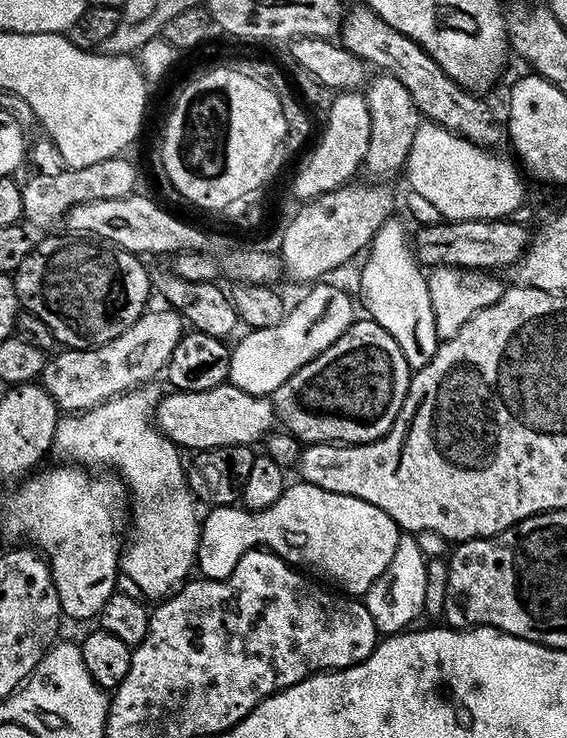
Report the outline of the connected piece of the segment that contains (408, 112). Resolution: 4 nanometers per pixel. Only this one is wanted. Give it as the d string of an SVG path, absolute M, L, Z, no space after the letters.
M380 76L369 83L366 95L371 107L371 140L367 151L365 169L374 174L396 174L405 167L410 150L410 141L418 127L418 109L412 92L404 81L395 76Z

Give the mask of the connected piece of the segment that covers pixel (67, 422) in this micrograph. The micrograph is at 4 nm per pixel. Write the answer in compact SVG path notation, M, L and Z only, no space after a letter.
M115 400L103 404L82 415L63 415L58 422L57 436L53 444L55 451L65 452L74 458L75 463L92 466L116 466L124 472L124 482L130 496L130 516L136 521L132 528L136 533L132 536L132 545L123 549L120 557L119 571L128 575L128 580L137 588L145 601L163 602L173 595L193 575L198 564L200 546L202 543L202 527L196 517L197 501L188 488L186 466L181 451L170 442L163 442L157 446L155 452L151 447L152 438L146 434L146 424L141 416L130 406L122 405L121 401Z

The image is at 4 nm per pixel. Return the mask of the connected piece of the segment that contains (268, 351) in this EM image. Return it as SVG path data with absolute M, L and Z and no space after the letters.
M320 282L320 285L317 286L316 289L313 290L312 293L309 294L308 297L305 298L304 301L301 302L300 305L297 306L296 309L293 310L292 313L289 311L287 313L288 320L292 323L292 333L288 336L288 328L284 325L284 322L276 322L271 325L269 328L258 328L252 331L249 331L247 334L248 337L245 338L244 341L241 342L237 348L234 348L234 372L235 375L240 375L240 377L234 380L236 387L244 389L245 392L249 392L251 396L259 396L261 398L271 398L276 395L276 392L282 386L286 386L286 382L290 382L290 378L294 378L294 374L298 374L301 370L302 365L310 363L311 360L317 360L323 352L326 350L330 350L330 346L334 346L338 341L341 340L344 336L348 335L349 332L352 331L354 327L354 321L352 321L352 300L347 296L346 293L343 292L340 288L331 288L328 284L322 284L326 282Z

